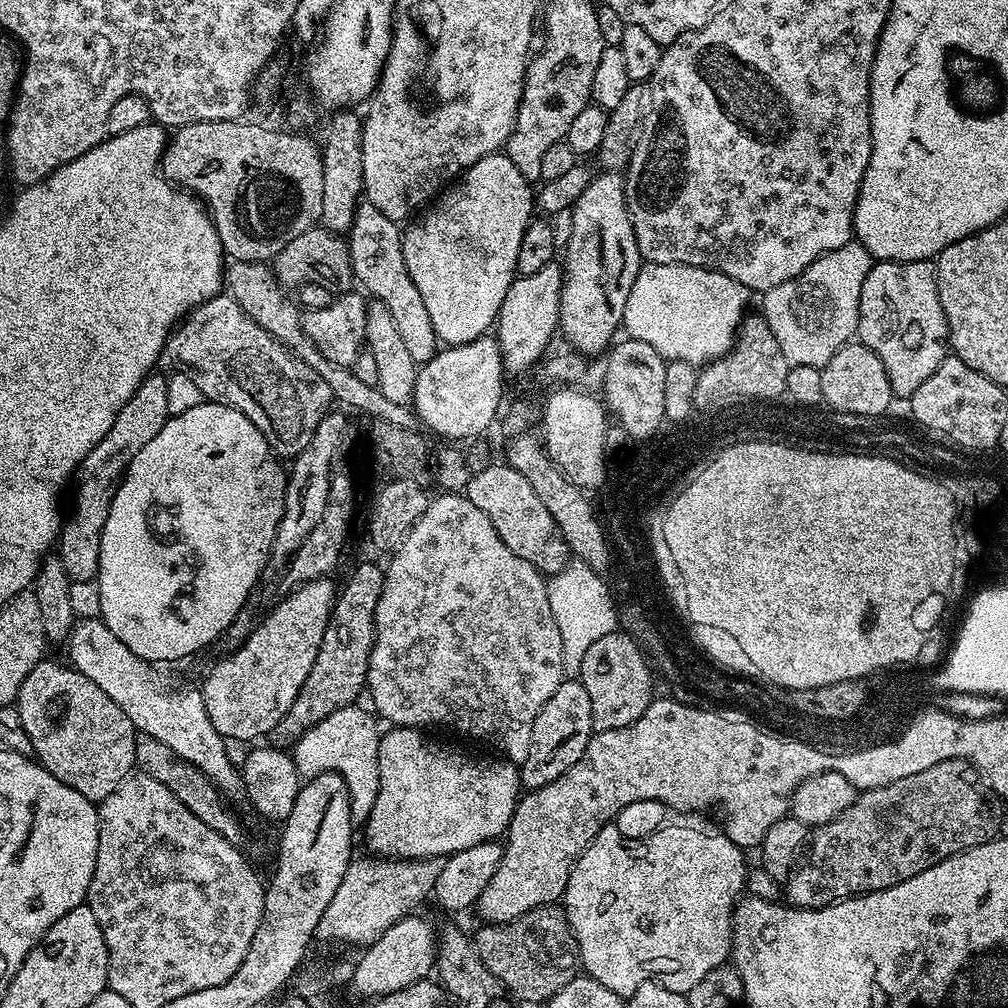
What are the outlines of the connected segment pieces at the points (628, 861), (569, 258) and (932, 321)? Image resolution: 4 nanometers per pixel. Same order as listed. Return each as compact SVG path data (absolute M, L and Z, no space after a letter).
M665 823L656 832L651 833L642 840L628 840L614 826L603 828L586 846L586 850L574 862L574 866L568 875L566 890L562 897L562 907L566 918L572 927L572 933L576 935L576 947L578 949L578 960L583 971L593 976L606 990L614 990L614 994L625 998L632 996L638 986L642 986L647 980L655 984L666 986L675 992L687 993L710 970L725 967L726 961L732 955L732 913L738 903L738 898L743 897L746 892L745 884L750 867L749 861L744 861L745 849L740 848L730 838L723 834L715 836L712 832L703 832L700 828L687 828L684 824Z
M608 171L593 175L590 186L582 190L578 202L570 210L571 216L568 249L562 252L564 285L558 328L562 334L564 331L565 338L573 344L569 345L577 353L596 358L613 343L615 332L621 331L626 298L630 298L630 286L634 286L634 278L638 278L638 270L642 267L628 213L623 175Z
M882 260L873 263L866 282L862 282L860 317L856 327L859 343L865 344L882 362L886 378L890 378L893 397L910 398L934 370L938 370L944 357L949 355L948 323L938 298L935 267L927 260Z

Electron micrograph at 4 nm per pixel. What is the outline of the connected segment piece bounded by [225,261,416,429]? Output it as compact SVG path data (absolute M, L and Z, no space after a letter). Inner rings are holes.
M233 261L225 269L225 285L229 295L234 297L243 310L252 320L258 322L266 329L272 337L292 350L297 358L305 362L330 386L332 397L337 402L342 402L366 415L369 419L389 422L399 428L413 429L416 424L415 413L408 404L392 402L386 394L382 394L377 386L369 386L366 382L359 381L358 376L351 368L337 367L321 354L314 346L301 328L301 309L297 303L286 296L287 291L283 285L278 283L271 267L265 263L246 263L244 261Z

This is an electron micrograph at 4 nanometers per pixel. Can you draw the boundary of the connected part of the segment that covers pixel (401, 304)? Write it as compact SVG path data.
M367 202L358 204L352 227L346 233L352 275L369 297L384 304L386 310L390 310L410 358L414 358L414 362L419 366L430 362L430 358L436 356L438 337L434 322L430 322L426 302L422 302L422 294L418 294L418 286L414 286L414 278L410 278L410 270L406 270L406 258L402 258L403 241L402 228L397 221L386 218L386 214L378 210L378 206Z

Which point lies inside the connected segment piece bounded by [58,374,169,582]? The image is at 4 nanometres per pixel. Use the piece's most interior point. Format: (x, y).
(101, 472)

